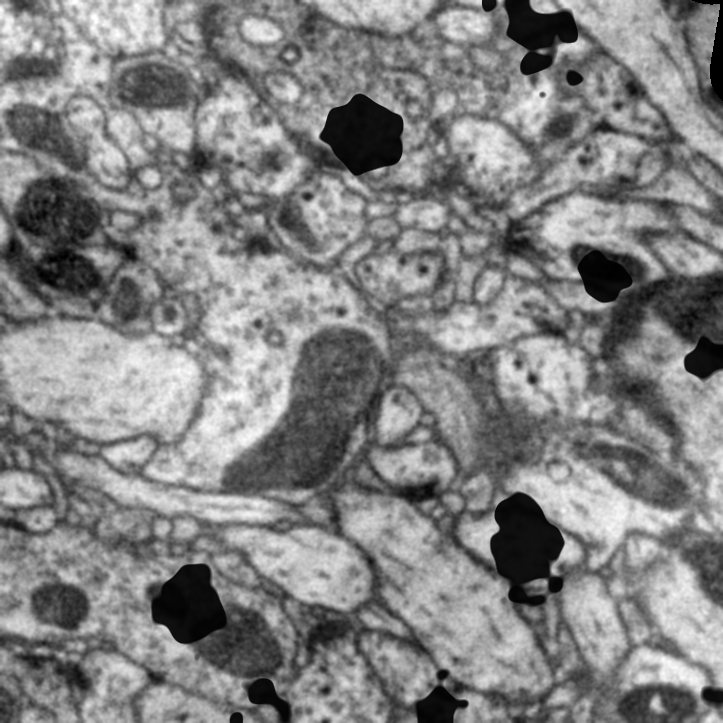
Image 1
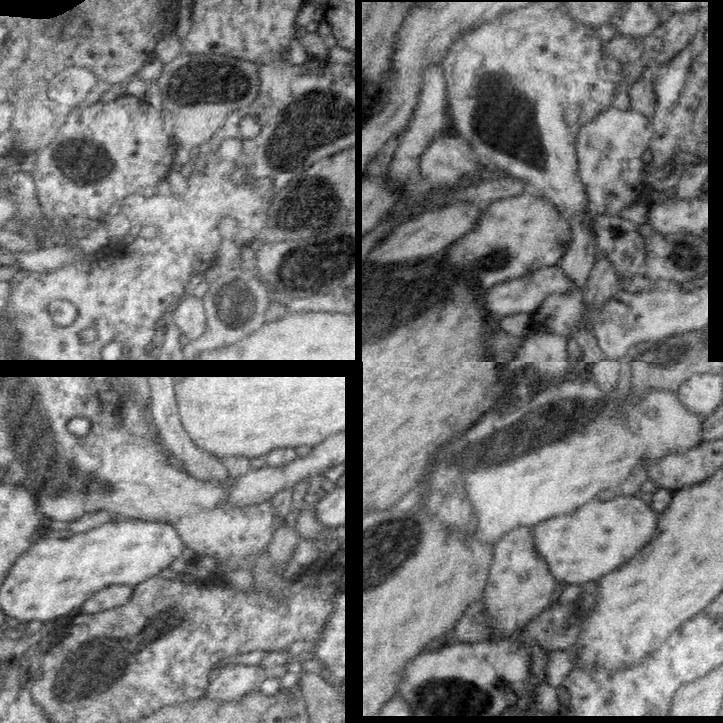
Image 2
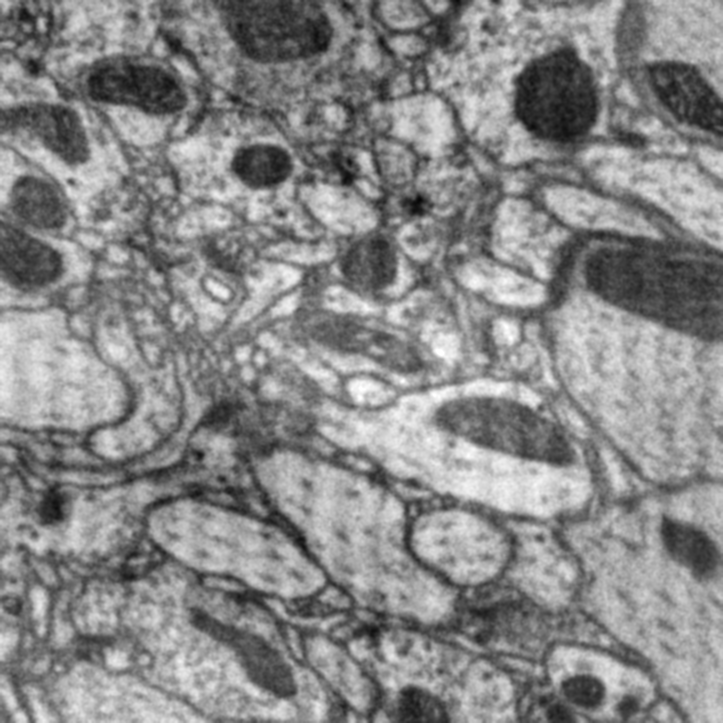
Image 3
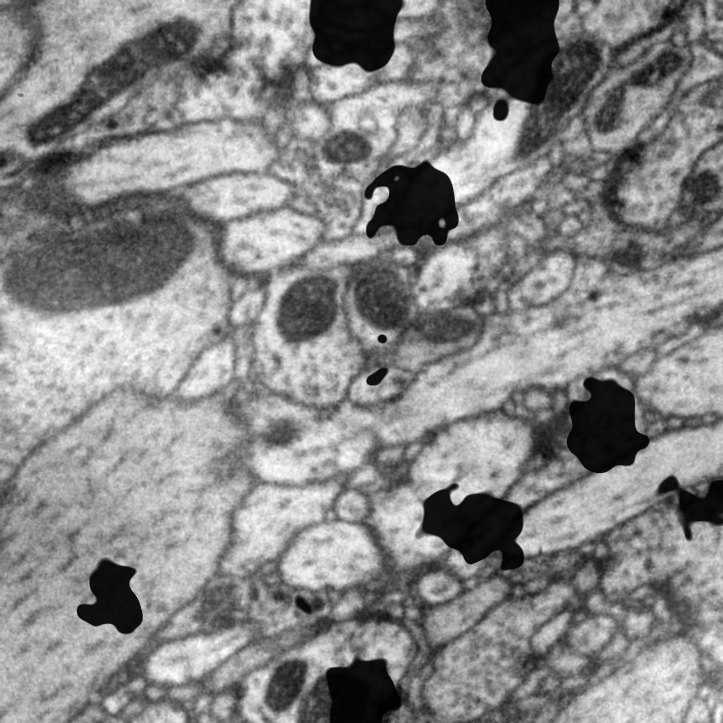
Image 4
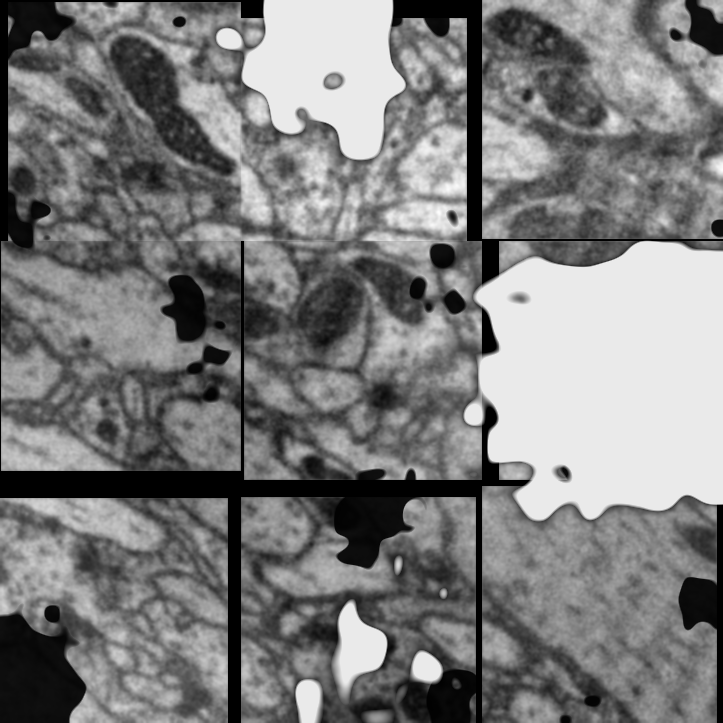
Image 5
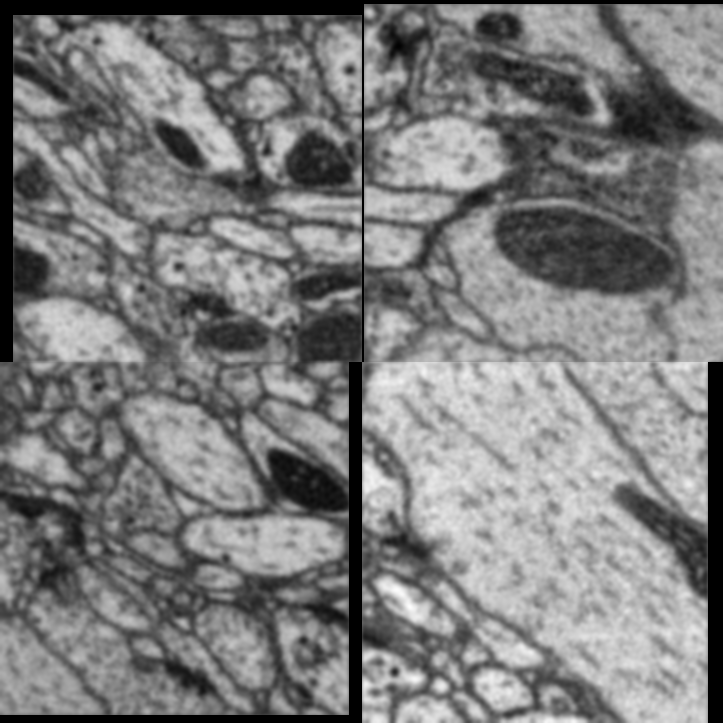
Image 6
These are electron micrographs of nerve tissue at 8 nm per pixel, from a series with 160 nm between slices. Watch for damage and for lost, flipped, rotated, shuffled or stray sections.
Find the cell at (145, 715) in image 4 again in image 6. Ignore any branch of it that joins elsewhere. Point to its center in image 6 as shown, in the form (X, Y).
(499, 688)

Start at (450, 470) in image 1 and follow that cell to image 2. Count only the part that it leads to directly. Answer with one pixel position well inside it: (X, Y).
(675, 472)

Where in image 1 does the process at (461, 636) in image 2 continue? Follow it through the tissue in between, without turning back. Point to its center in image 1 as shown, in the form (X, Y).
(639, 630)

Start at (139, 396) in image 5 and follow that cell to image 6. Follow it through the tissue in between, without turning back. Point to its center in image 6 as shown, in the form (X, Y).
(112, 441)

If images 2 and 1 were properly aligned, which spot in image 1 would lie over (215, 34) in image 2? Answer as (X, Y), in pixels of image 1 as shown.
(139, 36)

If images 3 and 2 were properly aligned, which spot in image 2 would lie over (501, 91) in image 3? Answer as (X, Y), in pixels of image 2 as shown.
(567, 92)

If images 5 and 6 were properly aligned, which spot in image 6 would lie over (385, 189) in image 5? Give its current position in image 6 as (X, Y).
(402, 175)

